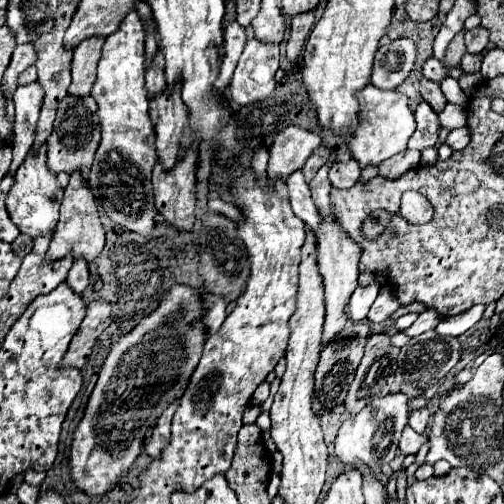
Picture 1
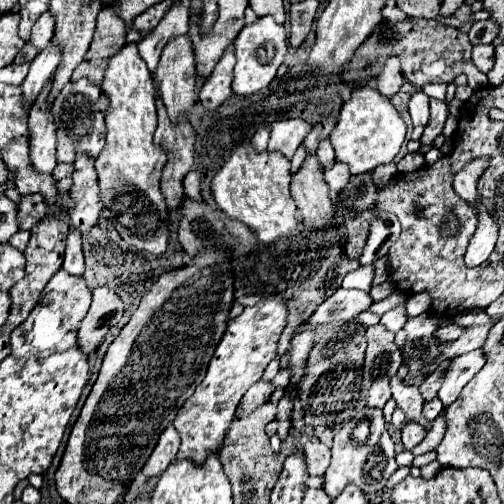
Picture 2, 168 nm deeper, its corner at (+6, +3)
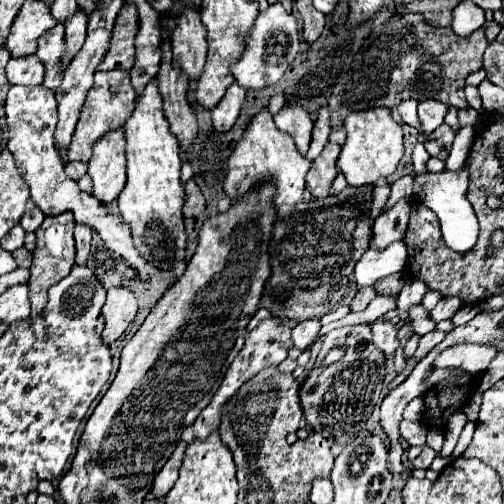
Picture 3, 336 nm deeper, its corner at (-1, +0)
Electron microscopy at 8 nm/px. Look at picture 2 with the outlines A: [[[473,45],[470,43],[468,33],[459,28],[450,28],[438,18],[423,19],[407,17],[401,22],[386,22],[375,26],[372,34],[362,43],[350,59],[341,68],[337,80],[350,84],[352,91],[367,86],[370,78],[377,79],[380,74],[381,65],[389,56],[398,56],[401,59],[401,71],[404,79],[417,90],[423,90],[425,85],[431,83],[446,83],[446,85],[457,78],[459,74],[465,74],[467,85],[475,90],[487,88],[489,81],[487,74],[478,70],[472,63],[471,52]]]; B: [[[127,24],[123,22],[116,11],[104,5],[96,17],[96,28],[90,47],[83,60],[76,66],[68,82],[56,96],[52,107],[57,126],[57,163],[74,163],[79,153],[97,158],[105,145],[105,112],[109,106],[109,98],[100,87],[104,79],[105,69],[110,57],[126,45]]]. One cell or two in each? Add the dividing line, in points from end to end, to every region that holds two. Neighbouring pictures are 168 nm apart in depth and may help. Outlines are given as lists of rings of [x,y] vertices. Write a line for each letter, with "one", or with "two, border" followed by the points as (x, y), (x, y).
A: one
B: two, border (71, 81), (83, 77), (98, 84)

